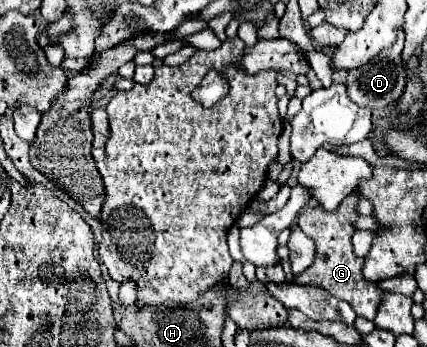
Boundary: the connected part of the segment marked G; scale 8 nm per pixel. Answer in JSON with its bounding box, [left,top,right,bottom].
[292,192,386,320]

